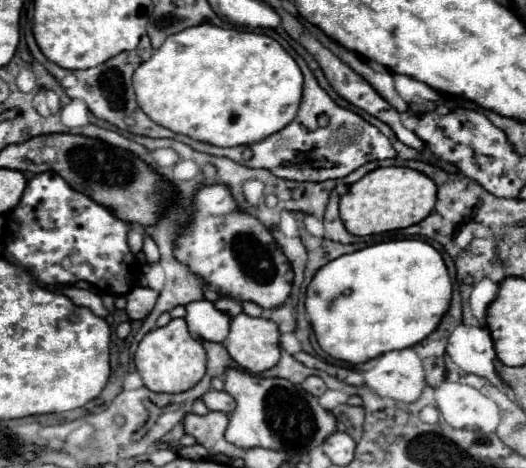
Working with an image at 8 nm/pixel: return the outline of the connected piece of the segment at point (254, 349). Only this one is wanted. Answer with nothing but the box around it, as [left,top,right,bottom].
[222,314,280,374]

